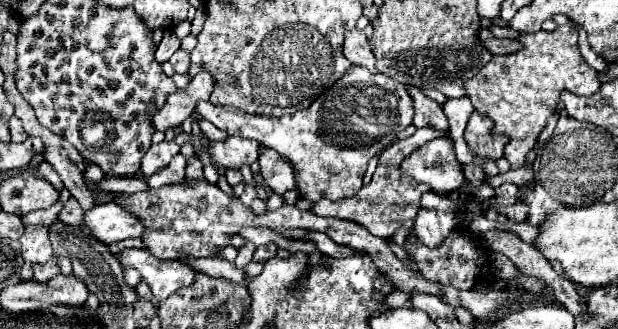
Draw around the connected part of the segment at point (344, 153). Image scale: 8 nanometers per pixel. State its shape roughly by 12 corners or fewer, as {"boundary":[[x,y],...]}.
{"boundary":[[352,65],[308,109],[196,119],[260,141],[306,199],[358,193],[368,161],[412,123],[398,81]]}

